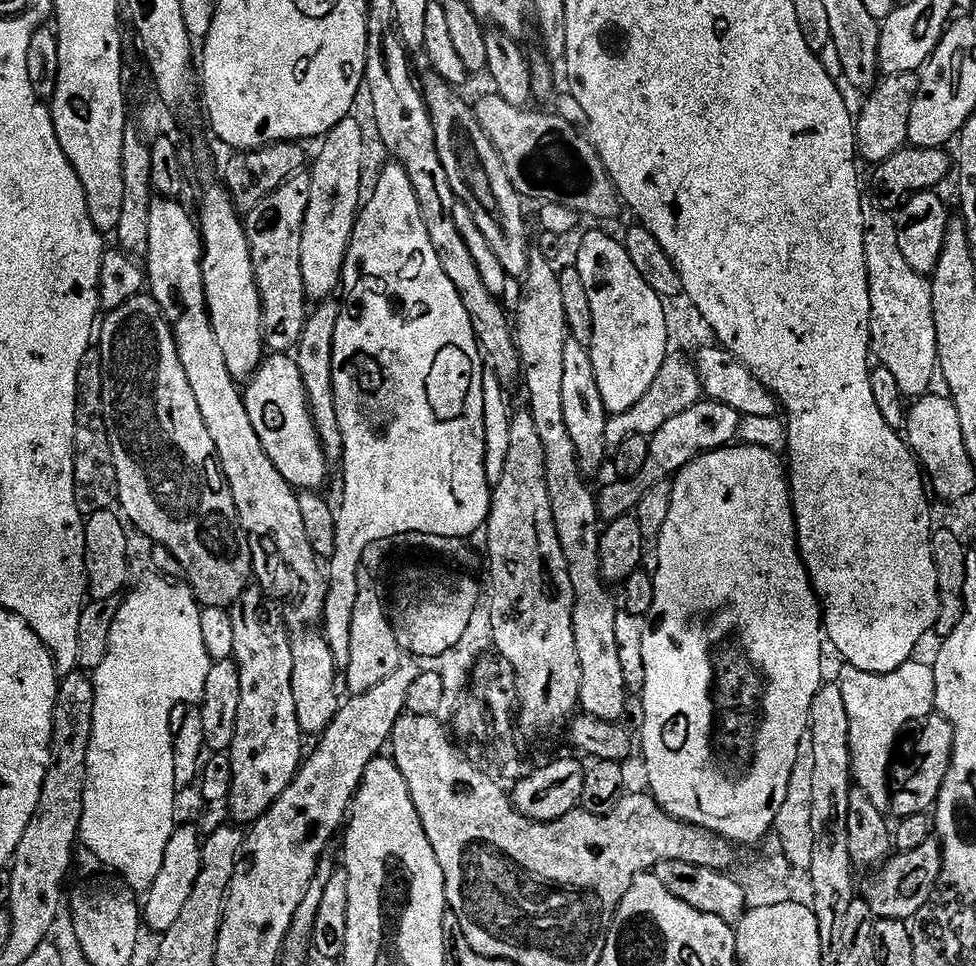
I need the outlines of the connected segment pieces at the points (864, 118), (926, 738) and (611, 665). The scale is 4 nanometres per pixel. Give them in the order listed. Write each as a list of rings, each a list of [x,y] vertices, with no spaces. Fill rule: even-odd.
[[[907,72],[897,76],[884,76],[871,89],[868,101],[864,104],[860,116],[855,117],[856,151],[861,161],[869,160],[872,166],[881,164],[886,158],[908,144],[908,123],[910,122],[910,106],[918,94],[920,78],[917,73]]]
[[[933,714],[919,725],[918,731],[920,733],[912,744],[912,753],[900,765],[897,763],[890,772],[890,812],[896,818],[928,812],[940,797],[942,782],[946,782],[946,774],[950,770],[954,750],[954,726],[950,726],[944,716]]]
[[[576,588],[570,592],[572,601],[572,640],[582,662],[582,690],[580,708],[599,720],[621,719],[630,693],[626,678],[622,678],[622,662],[618,659],[618,638],[614,638],[614,622],[618,611],[617,601],[604,588]]]

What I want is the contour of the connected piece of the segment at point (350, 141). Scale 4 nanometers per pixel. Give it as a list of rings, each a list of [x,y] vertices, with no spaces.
[[[350,115],[323,137],[320,153],[310,167],[310,206],[302,230],[302,282],[309,301],[324,300],[339,289],[344,259],[357,215],[362,207],[360,179],[364,176],[364,128]]]

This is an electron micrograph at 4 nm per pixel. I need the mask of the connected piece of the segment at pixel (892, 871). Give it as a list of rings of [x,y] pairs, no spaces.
[[[939,839],[922,842],[922,846],[909,852],[896,852],[879,865],[880,868],[864,884],[863,900],[868,903],[873,917],[881,920],[911,921],[926,906],[930,894],[936,889],[940,877],[942,854]]]

